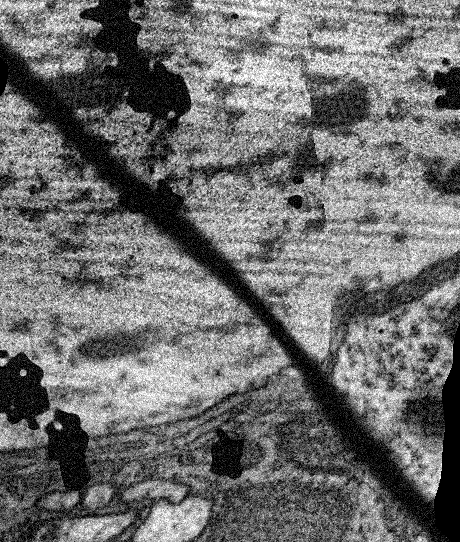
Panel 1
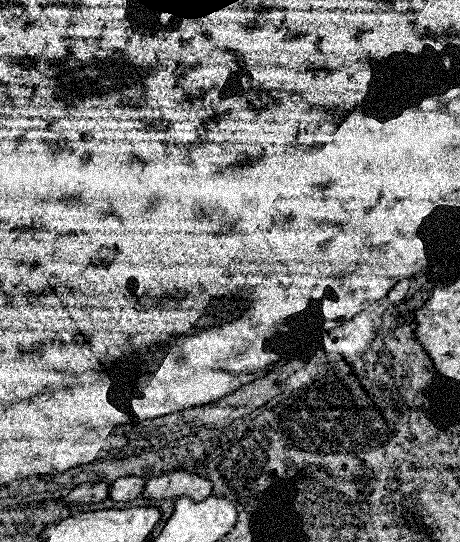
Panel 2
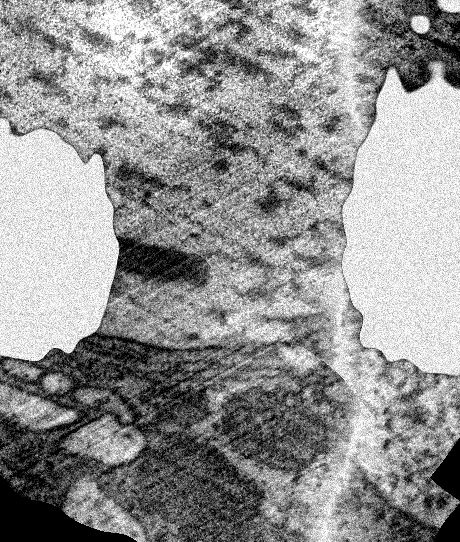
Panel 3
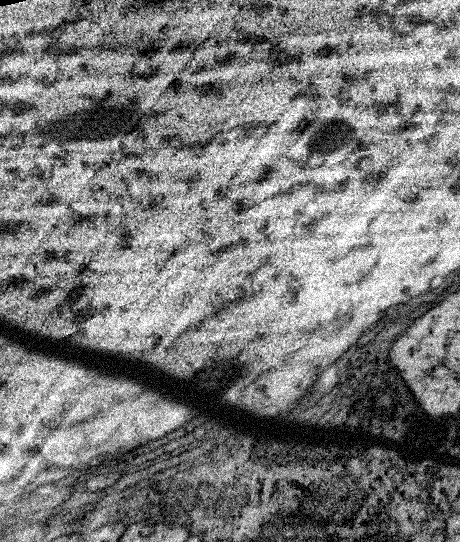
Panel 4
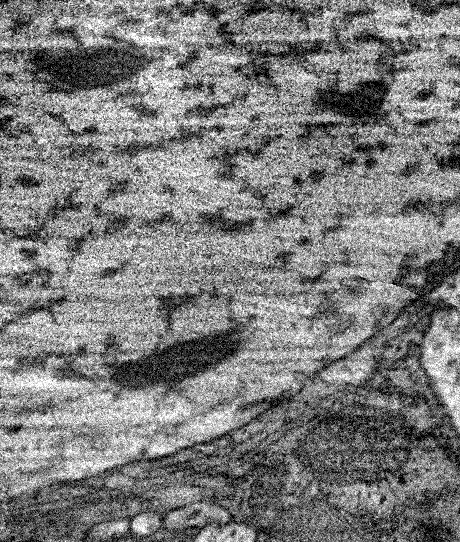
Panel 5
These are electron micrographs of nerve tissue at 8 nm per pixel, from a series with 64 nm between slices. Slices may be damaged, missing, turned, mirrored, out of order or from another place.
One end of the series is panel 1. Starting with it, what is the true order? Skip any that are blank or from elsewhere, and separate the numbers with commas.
1, 3, 5, 2, 4

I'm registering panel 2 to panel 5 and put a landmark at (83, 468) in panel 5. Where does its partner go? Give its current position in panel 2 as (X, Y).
(49, 462)

